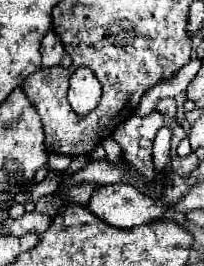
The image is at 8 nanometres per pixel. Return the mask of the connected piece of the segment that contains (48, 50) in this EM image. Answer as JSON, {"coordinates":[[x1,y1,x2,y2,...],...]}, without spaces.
{"coordinates":[[53,30,47,32,47,36,45,36,43,42,41,42,41,56,43,56,41,68,59,66,63,54,65,54,65,50,63,50,63,44,61,44,61,40,57,38,57,34,55,34]]}

